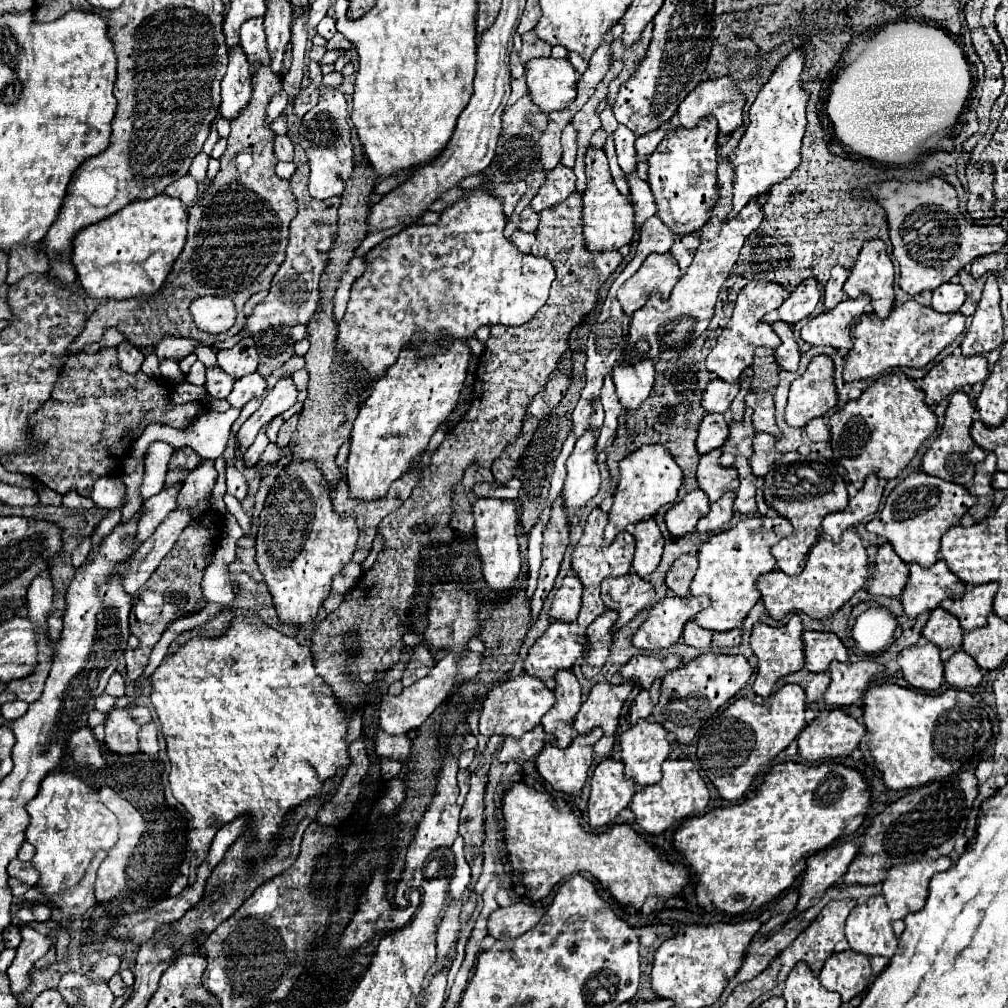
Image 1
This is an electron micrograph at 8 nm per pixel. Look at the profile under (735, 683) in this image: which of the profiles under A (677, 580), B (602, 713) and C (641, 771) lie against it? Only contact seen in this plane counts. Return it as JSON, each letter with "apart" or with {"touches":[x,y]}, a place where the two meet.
{"A":"apart","B":"apart","C":{"touches":[661,725]}}

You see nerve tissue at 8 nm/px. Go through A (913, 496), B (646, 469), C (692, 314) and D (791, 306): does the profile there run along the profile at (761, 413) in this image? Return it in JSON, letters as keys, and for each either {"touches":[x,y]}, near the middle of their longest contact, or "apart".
{"A":"apart","B":"apart","C":"apart","D":"apart"}

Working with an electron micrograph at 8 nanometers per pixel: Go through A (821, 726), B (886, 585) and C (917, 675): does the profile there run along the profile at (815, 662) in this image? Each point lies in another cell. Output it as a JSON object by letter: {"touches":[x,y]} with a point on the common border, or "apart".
{"A":"apart","B":"apart","C":"apart"}

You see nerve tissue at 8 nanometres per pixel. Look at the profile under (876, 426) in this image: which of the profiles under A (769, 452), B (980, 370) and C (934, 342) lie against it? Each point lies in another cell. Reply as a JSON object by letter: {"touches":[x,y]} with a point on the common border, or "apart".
{"A":"apart","B":{"touches":[923,397]},"C":{"touches":[887,371]}}

